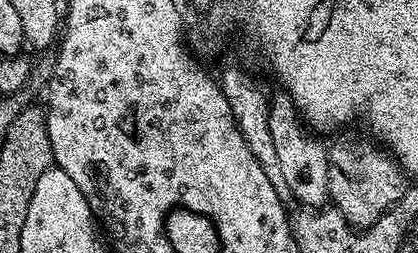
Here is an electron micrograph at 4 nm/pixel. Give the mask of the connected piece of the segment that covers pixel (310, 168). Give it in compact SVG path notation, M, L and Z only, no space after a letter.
M278 94L270 100L270 113L268 114L268 127L272 129L272 142L276 145L276 158L280 161L280 170L284 174L284 182L288 182L288 193L310 210L321 210L327 207L330 200L328 190L328 162L330 154L327 145L321 144L319 137L308 127L298 107L291 102L290 97L285 94Z

